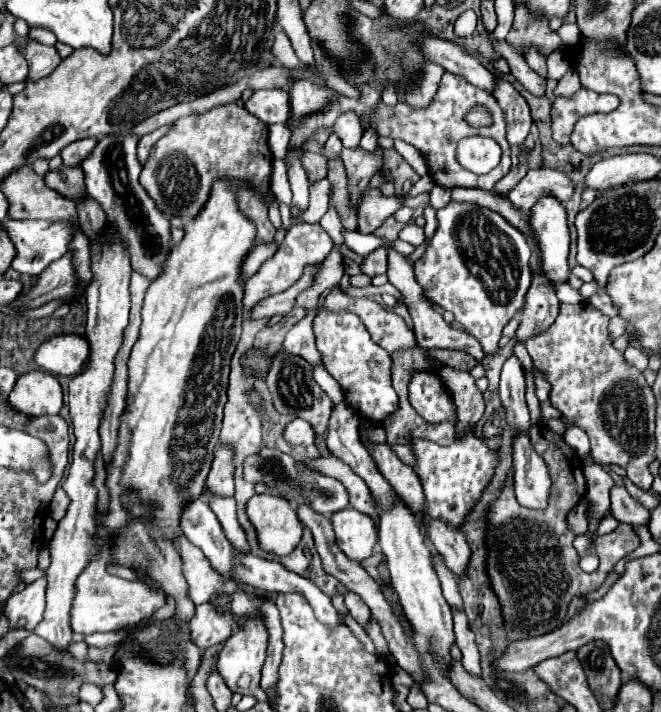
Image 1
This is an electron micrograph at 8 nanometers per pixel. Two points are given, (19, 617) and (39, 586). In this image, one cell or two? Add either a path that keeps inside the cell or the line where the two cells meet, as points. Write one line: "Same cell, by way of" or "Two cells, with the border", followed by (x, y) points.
Same cell, by way of (27, 600)

